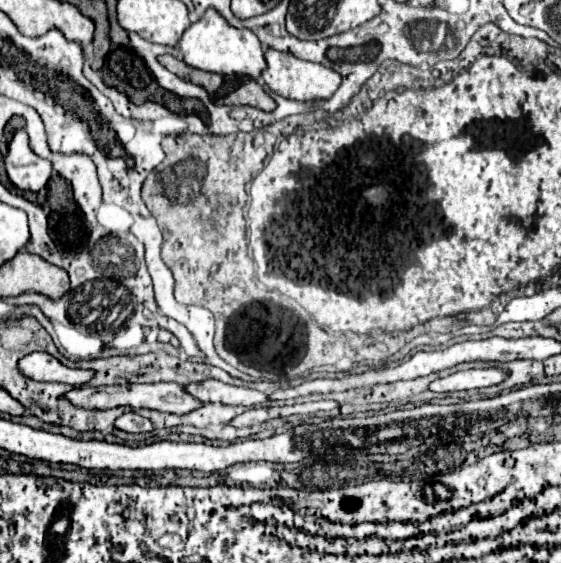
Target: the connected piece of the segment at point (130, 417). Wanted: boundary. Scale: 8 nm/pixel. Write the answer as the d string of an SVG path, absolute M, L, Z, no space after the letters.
M126 412L116 420L116 428L124 430L124 432L150 432L150 430L154 430L154 424L136 412Z

